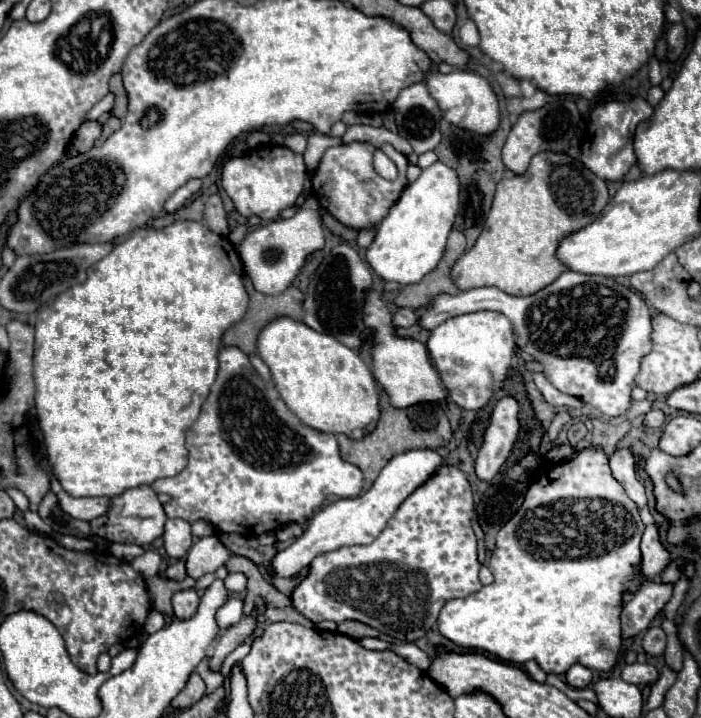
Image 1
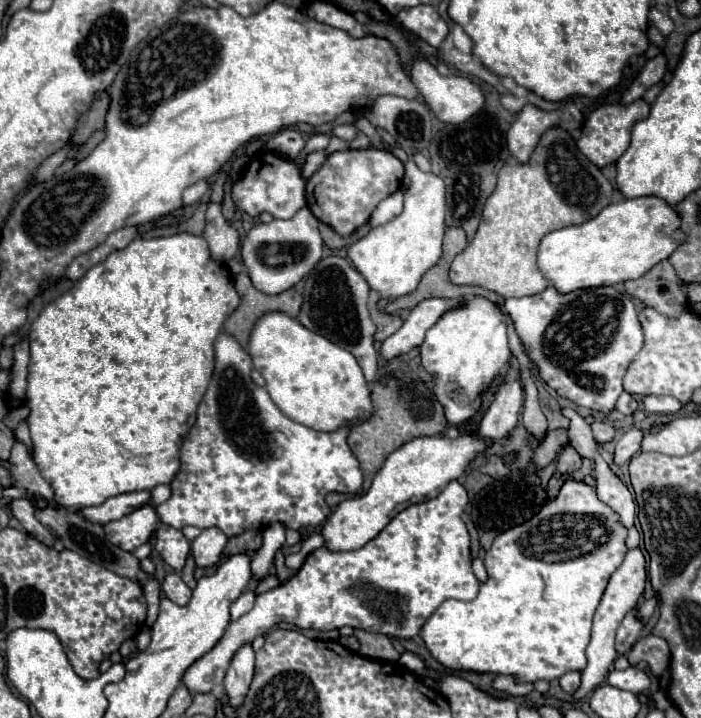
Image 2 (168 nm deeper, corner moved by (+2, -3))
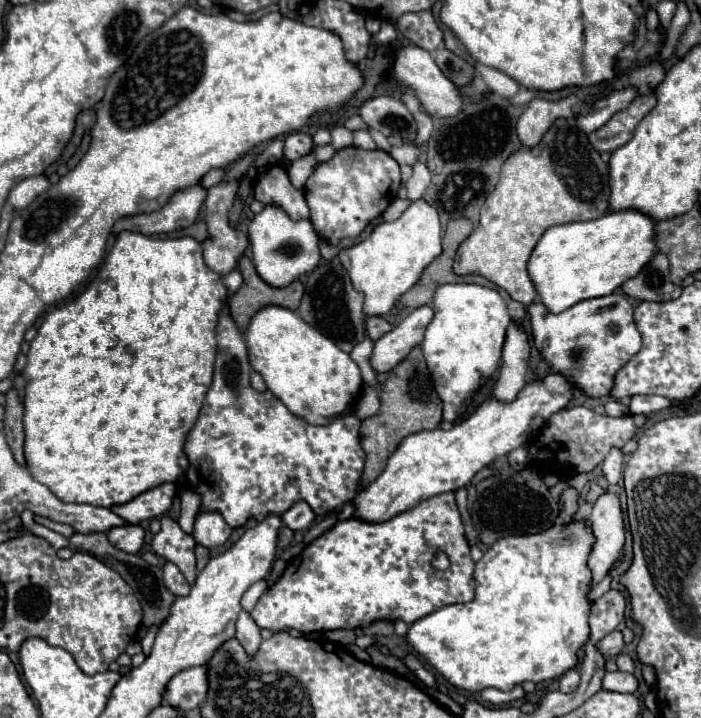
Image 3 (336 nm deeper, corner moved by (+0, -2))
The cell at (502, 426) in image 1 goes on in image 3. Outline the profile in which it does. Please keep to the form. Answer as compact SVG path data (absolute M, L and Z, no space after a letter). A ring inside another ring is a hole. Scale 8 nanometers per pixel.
M509 324L507 338L503 346L503 364L499 370L499 380L495 382L493 398L499 402L511 402L527 384L529 366L529 342L523 328Z

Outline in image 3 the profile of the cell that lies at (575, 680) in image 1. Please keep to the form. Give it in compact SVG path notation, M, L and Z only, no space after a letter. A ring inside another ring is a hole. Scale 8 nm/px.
M567 670L561 680L559 680L559 690L561 692L573 692L579 686L579 670Z

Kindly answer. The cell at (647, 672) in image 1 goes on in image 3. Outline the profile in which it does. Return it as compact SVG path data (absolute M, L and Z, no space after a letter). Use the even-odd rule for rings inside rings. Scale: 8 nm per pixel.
M607 672L603 678L603 690L611 692L635 692L639 688L639 680L629 672Z

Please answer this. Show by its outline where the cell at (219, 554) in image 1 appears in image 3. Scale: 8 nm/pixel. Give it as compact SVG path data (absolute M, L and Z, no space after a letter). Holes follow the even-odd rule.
M205 512L195 518L195 530L193 538L197 544L205 548L217 548L227 542L231 534L231 526L217 514L217 512Z

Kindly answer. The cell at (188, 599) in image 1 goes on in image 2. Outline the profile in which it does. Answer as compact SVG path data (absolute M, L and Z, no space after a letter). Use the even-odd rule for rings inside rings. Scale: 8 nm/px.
M169 573L161 585L165 597L169 597L177 605L185 605L191 597L191 589L183 583L183 579L177 573Z

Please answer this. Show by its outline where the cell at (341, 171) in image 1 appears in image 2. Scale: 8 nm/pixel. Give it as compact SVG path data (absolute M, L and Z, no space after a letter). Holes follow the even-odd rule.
M347 149L331 153L307 179L307 207L337 235L347 237L367 223L377 203L401 187L403 163L385 149Z

